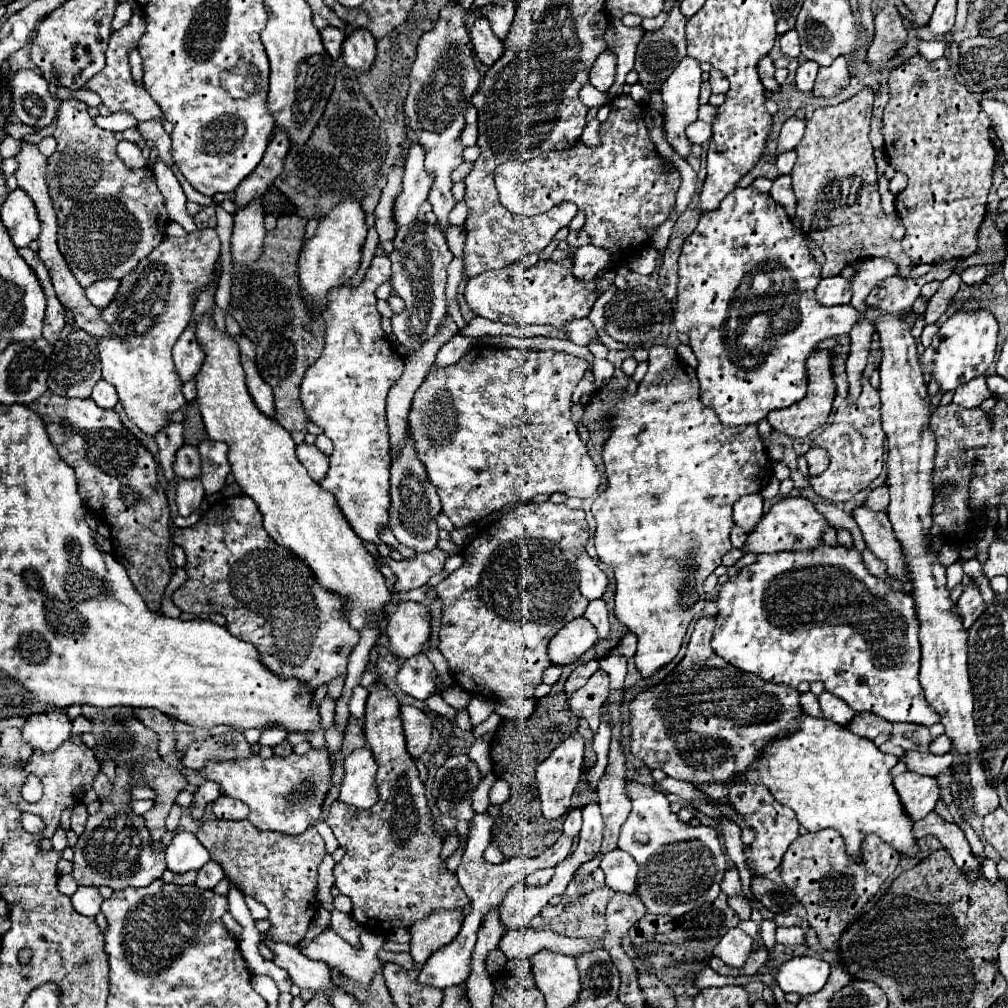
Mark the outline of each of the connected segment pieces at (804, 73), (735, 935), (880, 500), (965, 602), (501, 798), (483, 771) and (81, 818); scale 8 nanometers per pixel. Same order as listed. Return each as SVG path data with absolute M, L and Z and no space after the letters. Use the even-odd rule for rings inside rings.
M806 60L804 64L798 66L796 70L796 88L798 90L812 90L816 74L818 74L818 64L814 64L812 60Z
M740 928L728 930L714 948L714 956L718 956L730 968L738 968L738 970L744 968L750 952L752 952L752 938Z
M882 484L882 486L878 486L878 488L874 488L872 492L870 492L870 496L864 500L864 506L868 508L868 510L874 510L874 512L888 512L888 502L890 502L890 498L888 498L888 488L886 488L888 484Z
M966 586L962 596L956 602L956 612L962 620L962 626L968 630L984 610L986 610L986 604L982 602L982 596L980 596L978 588L976 586Z
M498 778L490 790L490 802L498 806L498 804L504 804L508 798L510 798L510 784L506 780Z
M484 736L476 738L468 756L478 764L480 776L486 776L492 770L492 760L490 760L490 742L484 740Z
M78 804L78 808L74 808L72 812L72 830L76 834L82 834L86 828L86 820L88 820L88 810L84 804Z

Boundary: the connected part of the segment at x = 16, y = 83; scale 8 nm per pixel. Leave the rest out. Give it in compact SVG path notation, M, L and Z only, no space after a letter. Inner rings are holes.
M18 70L10 80L10 88L14 114L22 124L34 128L50 126L58 102L50 96L48 82L42 74L34 70Z

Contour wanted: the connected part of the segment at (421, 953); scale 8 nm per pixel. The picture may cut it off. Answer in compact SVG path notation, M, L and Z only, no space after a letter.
M462 910L432 912L428 918L410 926L410 954L422 966L432 952L446 946L456 938L462 924Z

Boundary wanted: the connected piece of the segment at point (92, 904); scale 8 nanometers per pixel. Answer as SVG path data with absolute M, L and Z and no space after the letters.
M78 886L78 890L70 898L72 898L72 906L76 908L76 912L84 916L96 916L100 912L102 896L98 894L98 888L94 886Z

